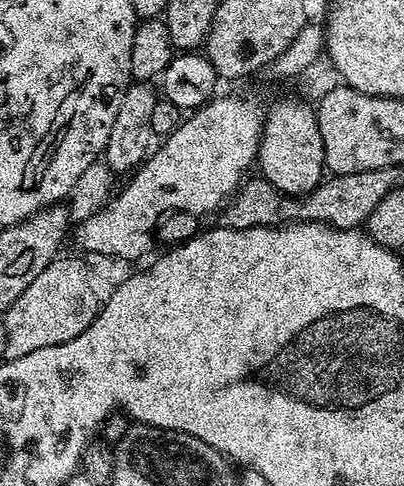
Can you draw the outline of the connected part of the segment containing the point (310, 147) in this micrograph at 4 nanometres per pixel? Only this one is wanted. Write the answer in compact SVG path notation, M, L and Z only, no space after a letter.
M286 97L269 106L266 122L262 124L256 165L262 168L261 176L268 183L291 195L308 194L324 180L324 139L320 139L318 114L313 104L305 105L294 97Z

